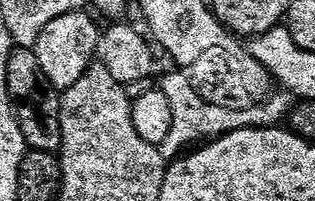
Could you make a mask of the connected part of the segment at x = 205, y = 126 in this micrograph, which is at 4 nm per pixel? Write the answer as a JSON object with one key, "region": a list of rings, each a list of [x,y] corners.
{"region":[[[174,72],[178,73],[170,73],[160,82],[162,93],[168,95],[168,103],[172,107],[172,131],[168,133],[168,139],[164,139],[164,143],[160,146],[162,156],[167,159],[177,158],[179,154],[189,150],[195,143],[206,143],[232,131],[268,129],[277,126],[287,120],[292,108],[291,94],[285,91],[275,92],[269,99],[261,101],[259,105],[254,105],[251,109],[236,109],[222,103],[207,101],[206,98],[199,95],[198,88],[194,86],[194,82],[185,72]]]}

